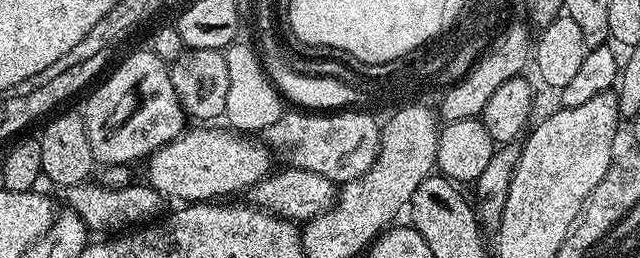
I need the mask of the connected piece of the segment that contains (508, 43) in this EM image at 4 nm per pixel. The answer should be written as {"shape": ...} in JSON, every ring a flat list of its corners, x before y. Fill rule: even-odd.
{"shape":[[510,22,492,42,492,46,484,49,465,76,458,79,441,93,442,101,436,104,436,111,443,121,460,122,461,120,477,120,482,115,484,106,492,98,492,93,508,78,523,75,532,60,532,31,529,23,516,24]]}

